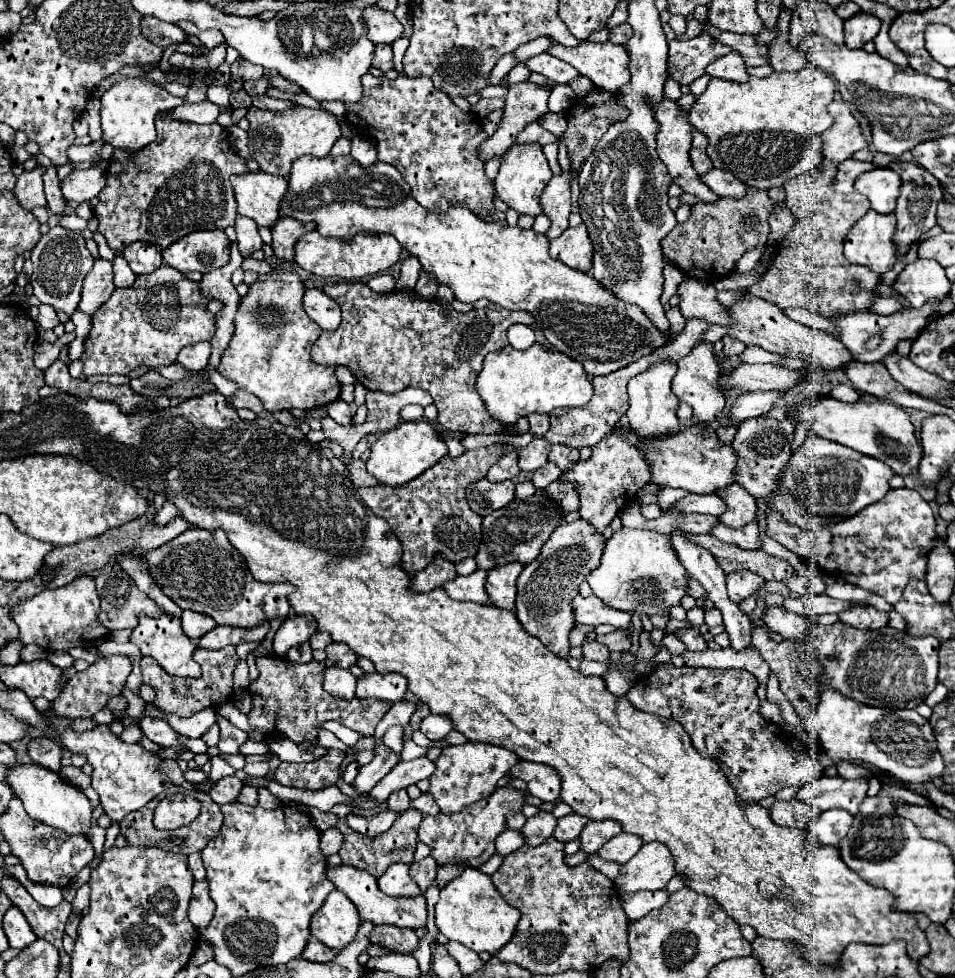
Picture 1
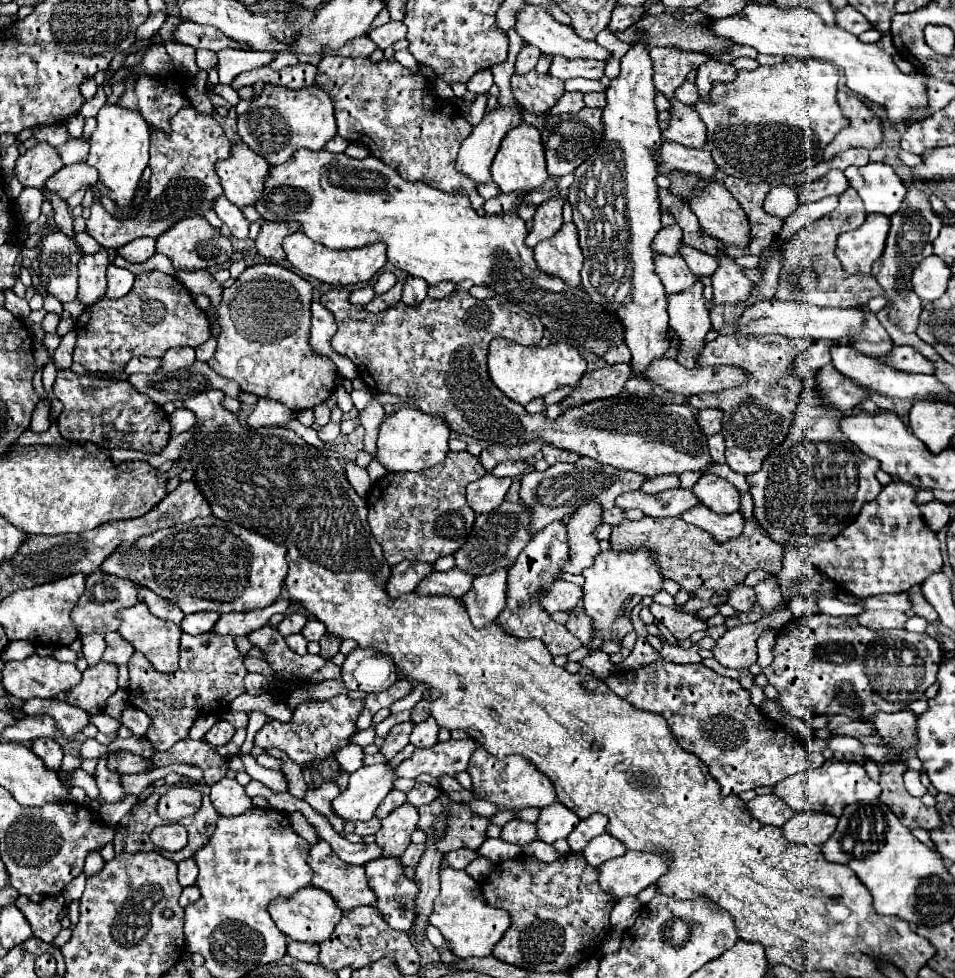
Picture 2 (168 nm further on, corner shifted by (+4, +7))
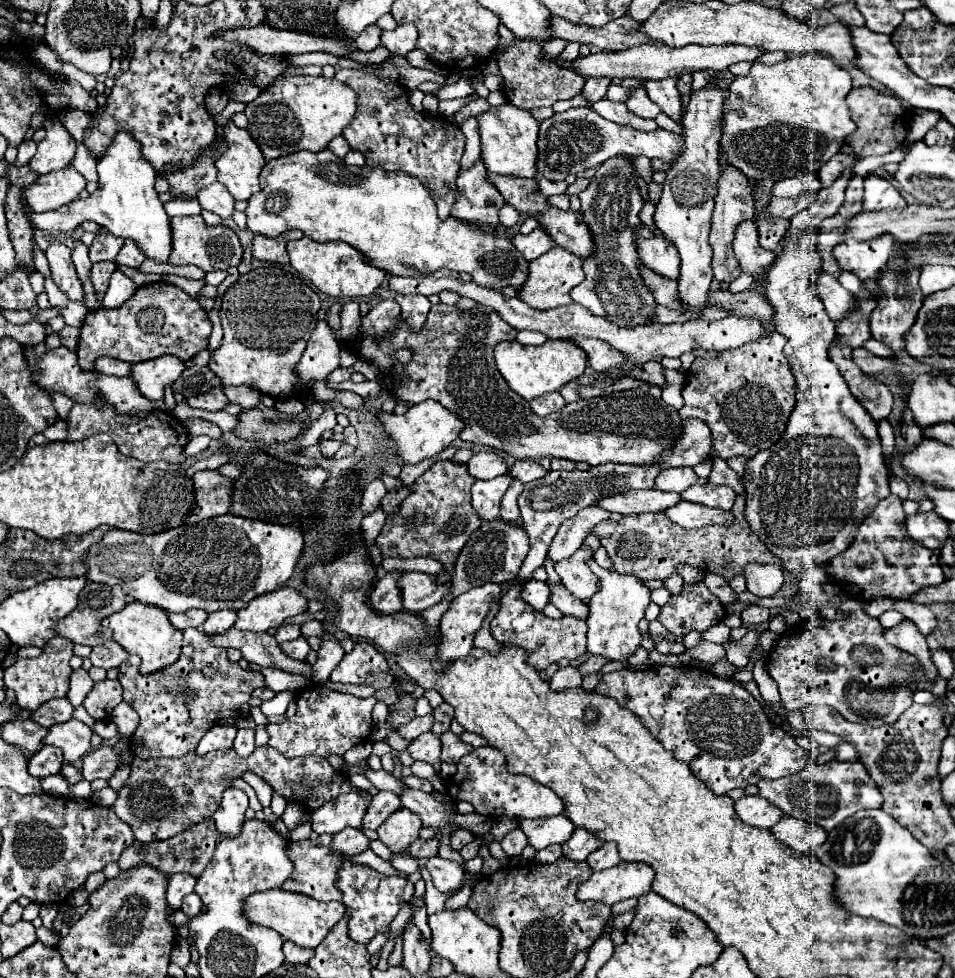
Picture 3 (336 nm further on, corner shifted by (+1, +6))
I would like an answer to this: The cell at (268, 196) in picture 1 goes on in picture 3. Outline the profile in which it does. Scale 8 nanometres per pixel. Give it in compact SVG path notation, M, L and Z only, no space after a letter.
M234 122L224 126L224 138L228 150L216 160L218 182L222 182L236 200L248 200L258 192L258 174L266 160L248 130L238 128Z

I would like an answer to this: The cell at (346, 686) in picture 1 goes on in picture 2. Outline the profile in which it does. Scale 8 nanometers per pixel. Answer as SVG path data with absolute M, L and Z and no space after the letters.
M263 627L261 631L253 631L247 637L255 647L263 649L271 669L285 679L297 679L297 681L341 679L341 667L319 655L307 653L305 657L301 657L293 653L287 647L285 639L273 627Z

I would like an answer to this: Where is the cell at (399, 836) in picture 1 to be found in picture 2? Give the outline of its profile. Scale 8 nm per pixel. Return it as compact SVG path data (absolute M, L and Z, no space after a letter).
M403 803L381 821L381 829L375 835L377 837L375 843L383 849L385 857L403 855L403 851L411 843L409 841L411 833L417 829L417 821L419 821L419 811L409 803Z

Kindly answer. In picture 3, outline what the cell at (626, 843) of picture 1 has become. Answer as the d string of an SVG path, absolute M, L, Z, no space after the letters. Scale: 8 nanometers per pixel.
M604 842L596 852L592 852L588 858L586 858L588 866L592 870L606 870L606 868L614 868L622 862L622 858L618 856L618 848L616 844L612 842Z

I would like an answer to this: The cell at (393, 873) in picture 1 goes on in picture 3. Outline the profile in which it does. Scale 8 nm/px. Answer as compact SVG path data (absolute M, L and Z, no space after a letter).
M348 858L342 860L342 866L338 870L336 888L342 892L342 904L346 912L350 912L348 918L348 936L354 942L368 944L376 934L386 932L390 928L390 922L398 914L398 910L408 902L414 894L414 884L400 876L382 876L380 872L372 870L370 866L350 862Z

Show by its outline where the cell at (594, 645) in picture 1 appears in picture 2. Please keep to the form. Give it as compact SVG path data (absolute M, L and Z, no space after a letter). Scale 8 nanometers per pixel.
M573 613L569 615L567 629L571 635L575 635L583 643L583 647L589 647L591 639L595 635L593 627L595 627L595 623L593 623L593 619L589 619L589 615L585 615L585 613L583 615L573 615Z

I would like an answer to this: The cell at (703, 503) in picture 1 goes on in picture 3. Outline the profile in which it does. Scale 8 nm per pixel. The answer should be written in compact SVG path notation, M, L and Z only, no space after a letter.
M628 490L622 494L604 496L596 506L618 512L618 514L642 514L642 512L664 512L666 508L680 502L680 494L662 492L662 490Z

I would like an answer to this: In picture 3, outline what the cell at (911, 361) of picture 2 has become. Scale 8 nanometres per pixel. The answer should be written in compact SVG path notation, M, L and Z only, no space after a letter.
M854 348L852 350L852 360L858 364L858 368L864 374L878 374L878 372L882 372L886 368L896 368L896 362L894 360L874 356L868 350L864 350L864 348Z

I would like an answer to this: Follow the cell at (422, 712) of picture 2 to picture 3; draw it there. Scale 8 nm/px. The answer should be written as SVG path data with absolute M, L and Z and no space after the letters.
M444 702L440 704L436 710L434 710L434 726L432 726L432 732L434 734L442 734L450 728L450 722L452 722L454 714L452 714L452 708Z

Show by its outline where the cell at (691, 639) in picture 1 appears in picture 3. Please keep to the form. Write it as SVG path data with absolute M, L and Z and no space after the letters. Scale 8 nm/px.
M704 582L684 584L682 592L670 596L660 608L658 622L674 636L684 636L690 630L704 632L726 618L724 604L706 588Z

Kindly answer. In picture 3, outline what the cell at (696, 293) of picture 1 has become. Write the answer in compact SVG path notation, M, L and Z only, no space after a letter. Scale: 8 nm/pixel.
M652 236L652 238L636 238L636 250L640 256L640 262L654 272L660 272L668 278L678 278L680 272L680 256L676 252L676 246L666 240L664 236Z

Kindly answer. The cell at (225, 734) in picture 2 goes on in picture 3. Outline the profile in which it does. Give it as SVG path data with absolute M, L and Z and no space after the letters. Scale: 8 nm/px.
M212 726L206 736L200 740L198 748L196 748L196 754L198 756L206 756L208 752L212 750L226 750L226 748L232 748L232 742L234 742L234 736L236 736L236 728L234 726Z

